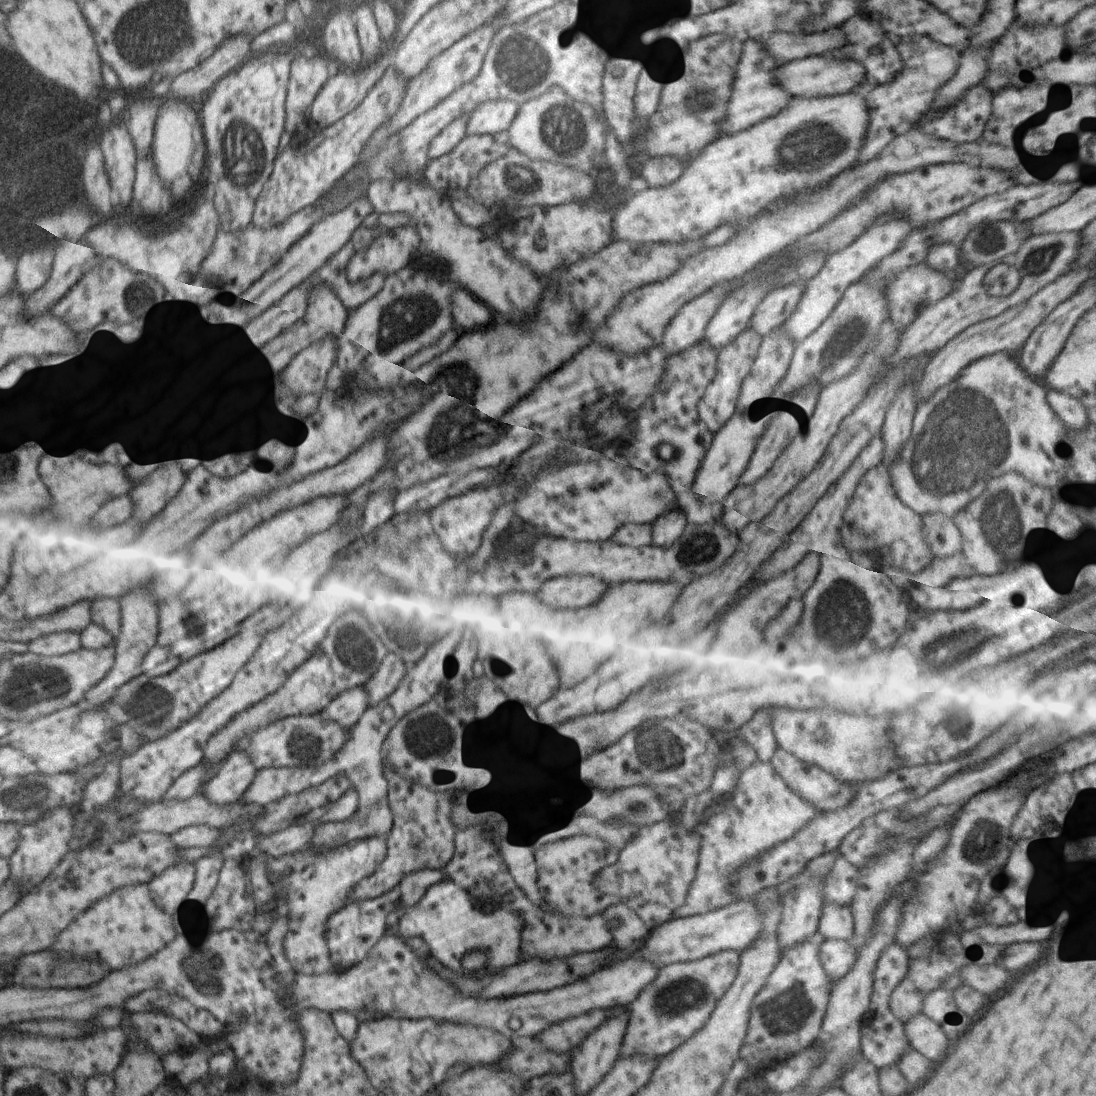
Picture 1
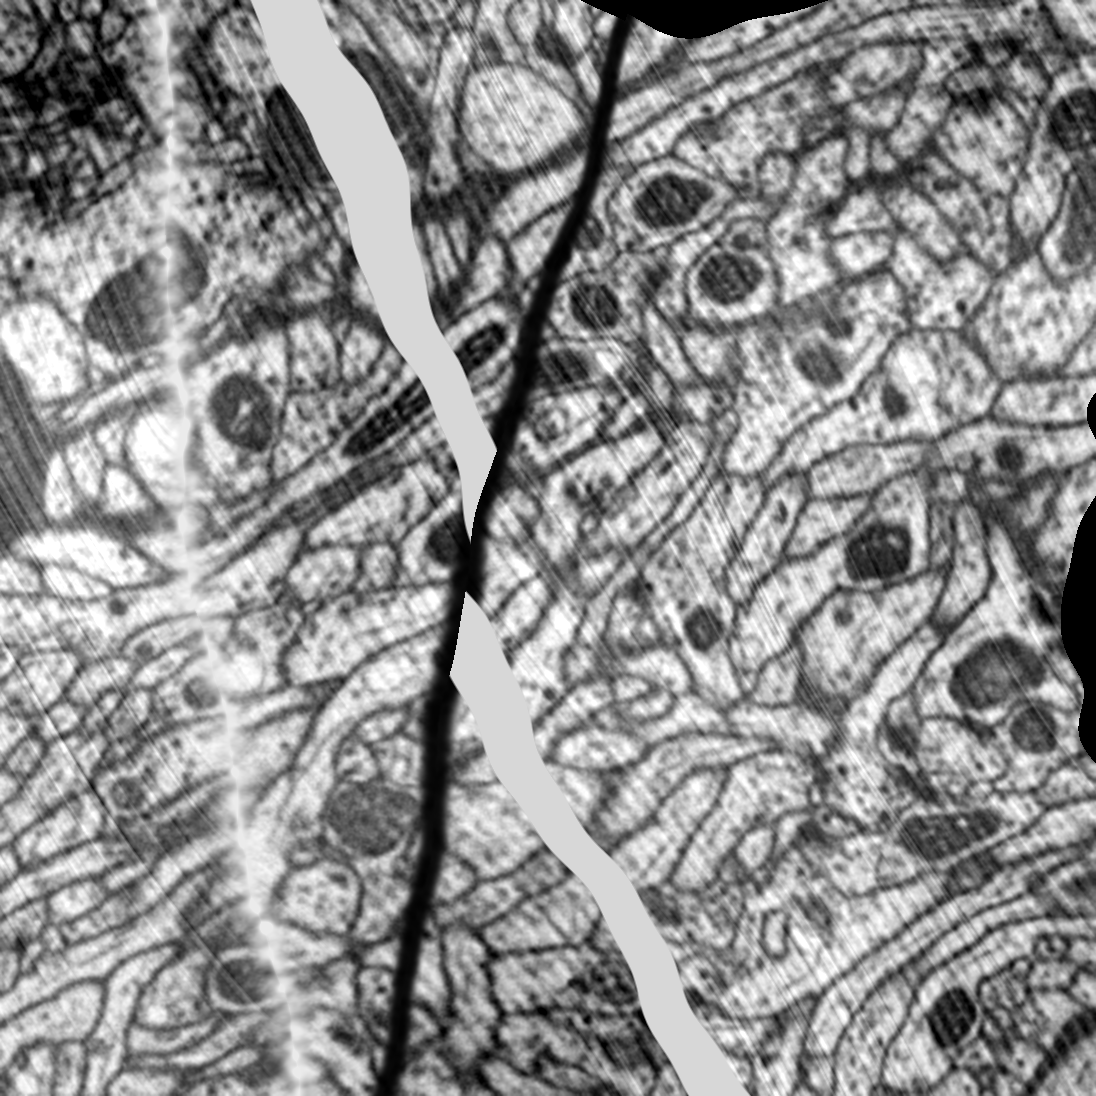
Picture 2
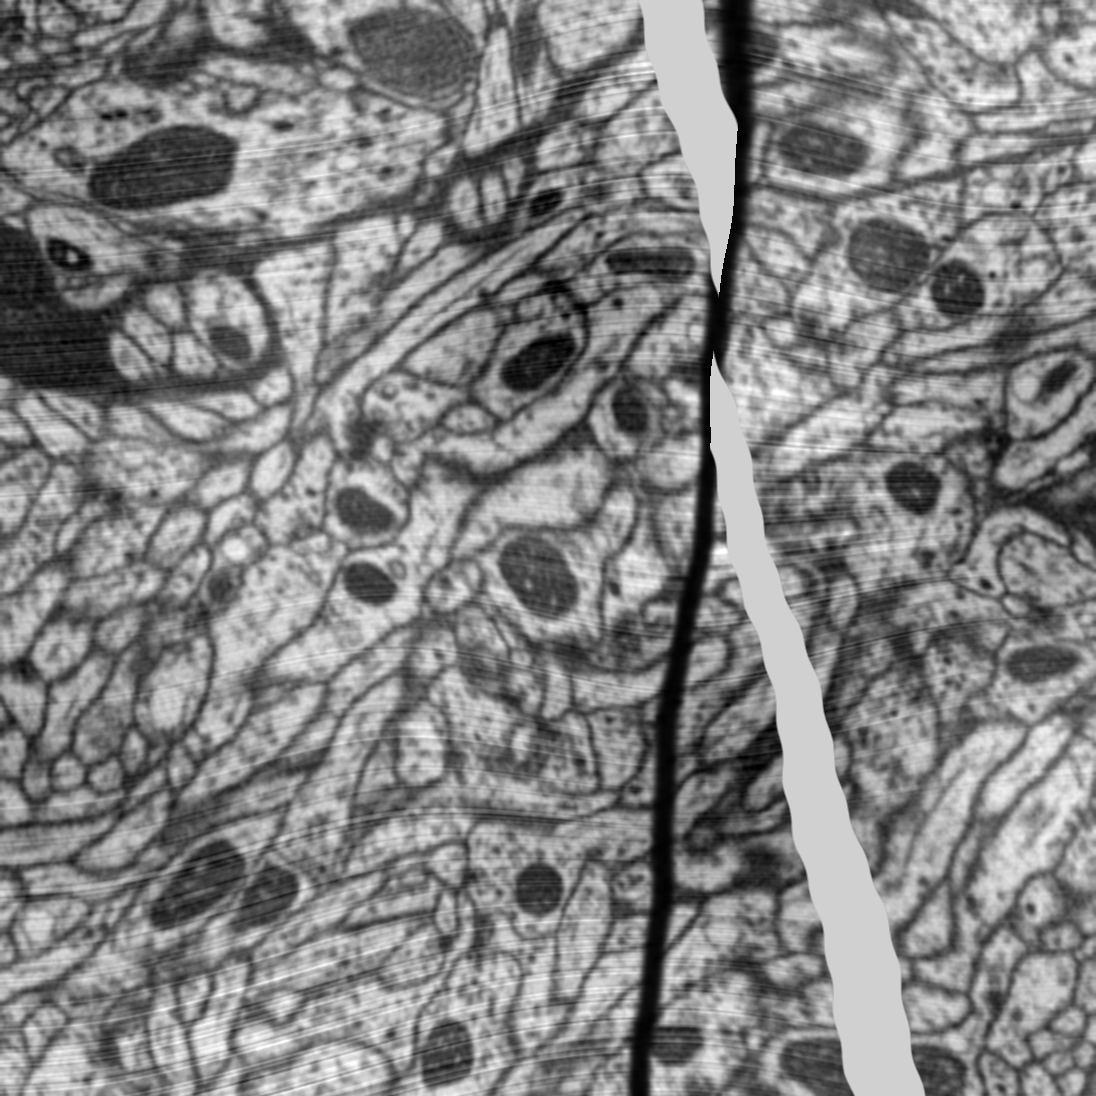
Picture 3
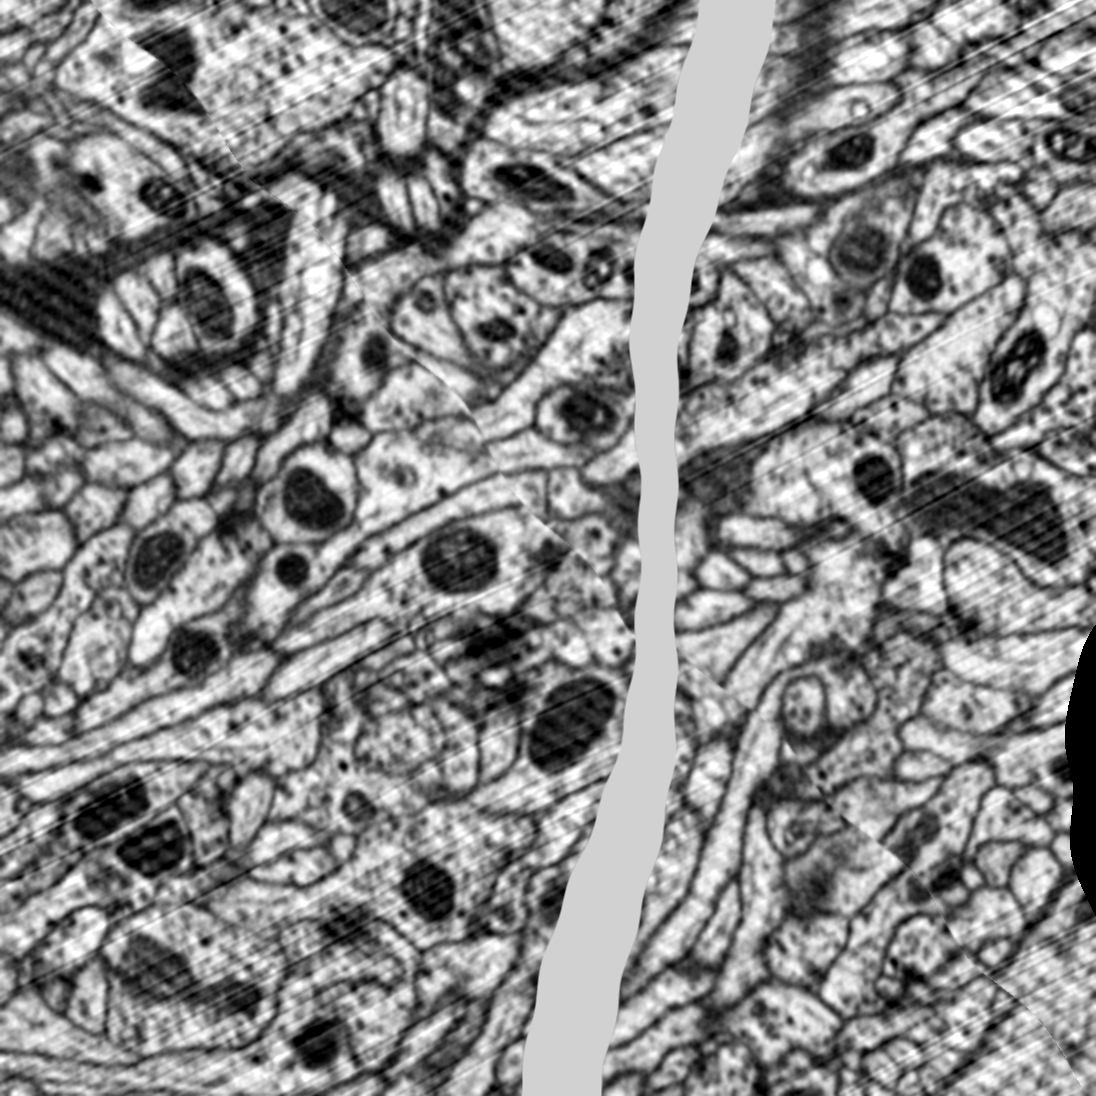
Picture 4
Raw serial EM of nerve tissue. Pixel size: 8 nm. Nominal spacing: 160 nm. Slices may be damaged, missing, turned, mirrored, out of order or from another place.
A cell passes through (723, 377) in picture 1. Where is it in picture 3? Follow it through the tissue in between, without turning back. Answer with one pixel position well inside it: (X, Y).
(846, 357)

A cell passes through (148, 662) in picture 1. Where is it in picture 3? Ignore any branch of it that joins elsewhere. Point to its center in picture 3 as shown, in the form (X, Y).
(282, 592)

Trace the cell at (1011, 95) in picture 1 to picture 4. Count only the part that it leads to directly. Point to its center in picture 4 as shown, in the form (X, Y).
(1064, 274)

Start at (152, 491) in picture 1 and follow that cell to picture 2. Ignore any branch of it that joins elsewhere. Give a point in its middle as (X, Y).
(69, 768)

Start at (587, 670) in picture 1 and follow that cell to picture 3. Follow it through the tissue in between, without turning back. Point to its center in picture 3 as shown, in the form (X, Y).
(617, 745)

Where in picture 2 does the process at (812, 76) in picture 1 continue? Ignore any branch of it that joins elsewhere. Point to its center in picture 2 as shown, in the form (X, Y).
(854, 255)

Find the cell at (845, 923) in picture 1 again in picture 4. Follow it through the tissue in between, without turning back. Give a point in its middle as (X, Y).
(803, 947)

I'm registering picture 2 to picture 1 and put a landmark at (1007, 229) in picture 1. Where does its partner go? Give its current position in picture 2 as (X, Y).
(1028, 443)

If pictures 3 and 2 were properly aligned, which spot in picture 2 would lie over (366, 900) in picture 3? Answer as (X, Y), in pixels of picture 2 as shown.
(240, 1069)

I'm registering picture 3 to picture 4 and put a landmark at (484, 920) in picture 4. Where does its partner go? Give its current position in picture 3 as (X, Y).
(591, 913)

